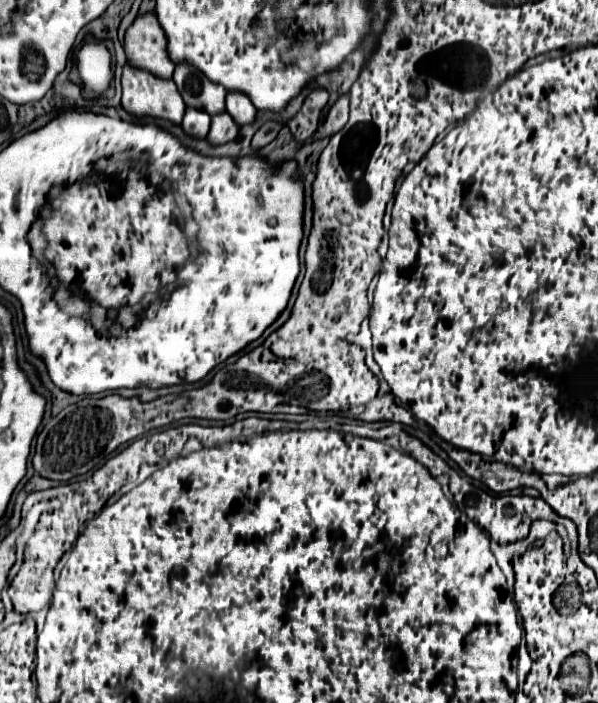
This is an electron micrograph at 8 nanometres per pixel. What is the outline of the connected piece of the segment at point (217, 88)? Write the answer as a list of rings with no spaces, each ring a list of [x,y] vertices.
[[[178,63],[172,79],[176,81],[186,105],[204,109],[210,115],[222,113],[226,109],[226,89],[220,83],[210,83],[210,79],[206,79],[206,75],[202,75],[202,71],[198,71],[196,67],[190,67],[188,63]]]

